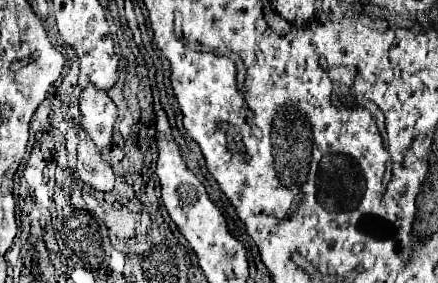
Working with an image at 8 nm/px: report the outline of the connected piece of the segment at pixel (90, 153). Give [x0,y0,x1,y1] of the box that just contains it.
[77,130,115,192]

